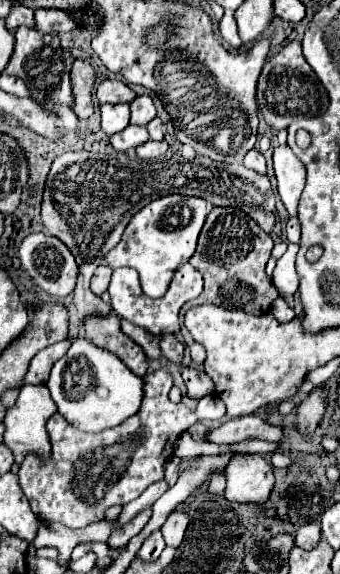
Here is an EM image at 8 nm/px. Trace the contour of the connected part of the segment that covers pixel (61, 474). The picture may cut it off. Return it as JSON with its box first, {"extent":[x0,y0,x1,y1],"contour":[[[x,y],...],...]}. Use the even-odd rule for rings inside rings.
{"extent":[18,369,226,527],"contour":[[[166,369],[146,375],[144,381],[146,387],[140,411],[110,431],[78,431],[70,427],[60,413],[48,419],[46,429],[52,443],[52,459],[40,463],[36,457],[26,457],[18,471],[20,487],[40,521],[62,523],[66,527],[86,527],[102,521],[110,507],[140,497],[146,487],[164,479],[164,465],[174,453],[176,439],[190,429],[196,419],[222,419],[226,414],[225,404],[213,394],[200,399],[196,411],[190,411],[184,403],[172,403],[168,399],[172,377]]]}

